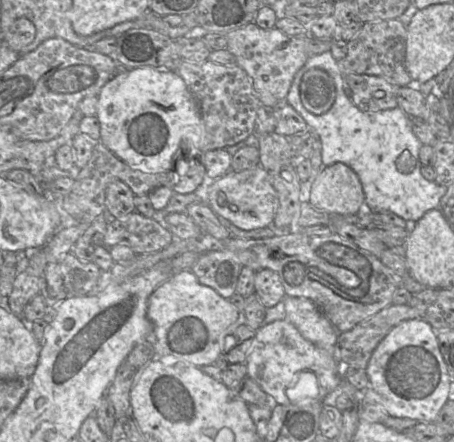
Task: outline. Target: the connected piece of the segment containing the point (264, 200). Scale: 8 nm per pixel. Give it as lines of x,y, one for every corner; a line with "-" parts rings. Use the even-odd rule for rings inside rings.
261,165
241,172
230,170
216,179
208,189
200,186
196,193
217,215
241,230
252,231
273,223
276,211
276,191
268,171

